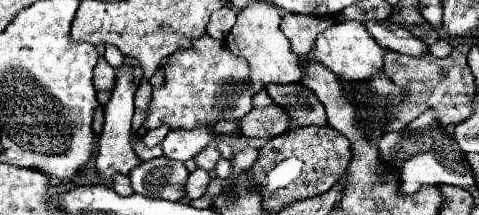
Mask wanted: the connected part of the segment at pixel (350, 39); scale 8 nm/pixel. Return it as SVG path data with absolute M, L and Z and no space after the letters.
M338 22L338 24L332 24L330 28L326 28L318 36L316 48L314 48L314 56L322 64L326 64L336 76L340 76L344 80L366 80L368 76L376 74L376 70L380 70L384 66L384 56L388 52L390 50L376 44L374 36L366 30L364 22Z

